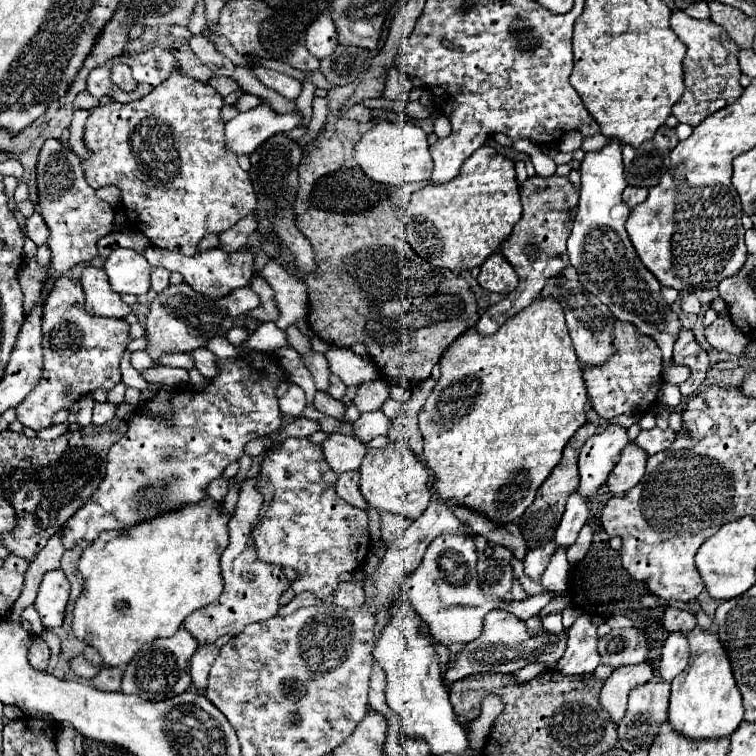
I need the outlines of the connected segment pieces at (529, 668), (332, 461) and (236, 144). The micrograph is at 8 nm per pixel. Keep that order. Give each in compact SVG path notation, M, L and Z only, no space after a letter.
M534 661L526 665L526 667L514 672L512 675L513 677L516 677L516 679L519 681L527 682L536 677L536 675L542 673L542 671L545 671L546 669L547 667L546 665L544 665L544 663Z
M332 435L322 443L324 447L324 457L330 469L334 473L346 473L346 471L356 471L366 455L366 445L362 445L358 439L350 435Z
M258 105L246 113L238 113L232 121L226 123L224 127L224 141L226 141L226 149L234 155L252 155L268 137L272 135L278 135L278 133L284 133L284 131L290 131L294 129L298 123L302 121L302 115L300 113L286 113L286 115L280 115L276 113L270 105Z

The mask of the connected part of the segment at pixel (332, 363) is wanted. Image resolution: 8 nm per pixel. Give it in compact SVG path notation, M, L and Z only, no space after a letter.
M330 348L325 353L330 371L338 375L346 385L360 385L378 377L378 369L374 363L364 361L350 348Z

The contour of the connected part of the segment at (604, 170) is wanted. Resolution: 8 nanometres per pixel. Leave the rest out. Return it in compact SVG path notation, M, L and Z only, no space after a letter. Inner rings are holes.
M610 139L610 143L598 153L586 153L580 169L580 203L574 221L572 235L568 239L570 265L576 267L578 281L596 295L610 313L626 323L632 323L640 335L646 335L658 343L662 349L664 381L670 385L680 385L688 379L686 367L676 367L668 357L672 357L672 347L680 333L680 319L672 307L664 301L660 293L660 283L644 267L636 255L624 223L630 215L630 207L622 201L622 191L626 189L620 143ZM614 235L614 237L612 237Z

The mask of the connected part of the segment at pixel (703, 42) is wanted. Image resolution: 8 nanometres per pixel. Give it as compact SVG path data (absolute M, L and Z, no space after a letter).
M676 11L672 13L670 25L674 29L674 33L678 35L678 39L682 43L686 43L688 51L684 57L684 85L686 91L682 95L682 99L674 105L674 117L678 117L680 123L688 123L692 127L696 127L702 119L706 119L708 115L724 109L726 105L730 105L732 101L738 99L738 95L742 95L742 85L740 85L740 69L738 69L738 51L740 47L728 37L728 33L714 25L712 21L698 21L688 17L684 11Z

